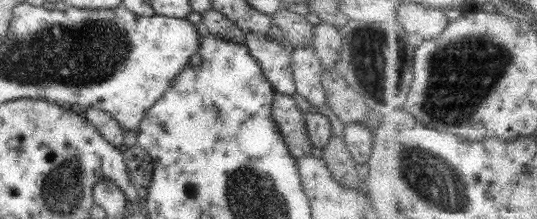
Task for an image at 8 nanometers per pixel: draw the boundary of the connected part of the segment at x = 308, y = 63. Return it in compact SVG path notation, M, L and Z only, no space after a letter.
M311 47L290 50L291 68L296 93L315 109L326 106L326 96L321 84L325 72Z

